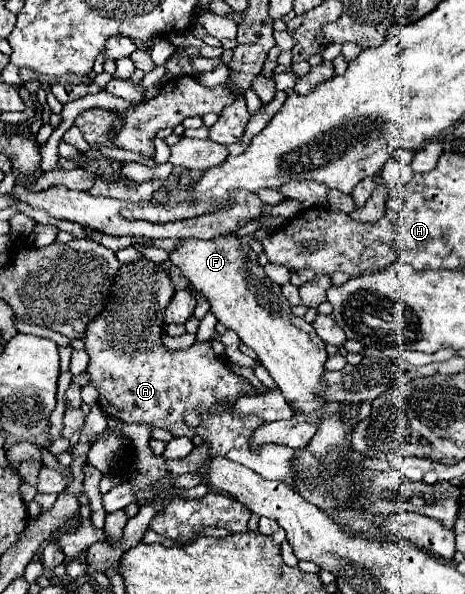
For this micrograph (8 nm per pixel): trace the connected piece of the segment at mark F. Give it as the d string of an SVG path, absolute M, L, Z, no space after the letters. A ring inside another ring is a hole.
M236 234L216 236L216 240L180 240L180 244L168 252L168 260L186 276L194 290L198 290L208 302L210 312L220 324L234 330L242 344L258 354L260 364L276 380L284 398L298 408L298 414L310 414L322 408L326 402L318 396L322 390L324 362L328 358L324 342L316 336L312 324L292 314L292 306L284 298L278 284L274 284L250 246L244 246Z

